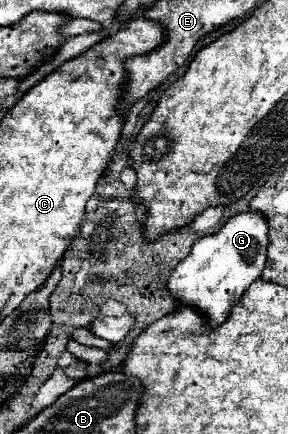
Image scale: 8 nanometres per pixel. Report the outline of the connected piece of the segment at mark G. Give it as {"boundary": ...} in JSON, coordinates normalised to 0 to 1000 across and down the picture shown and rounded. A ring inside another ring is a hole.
{"boundary":[[[840,488],[799,502],[757,539],[708,544],[674,558],[667,581],[632,599],[576,650],[576,668],[618,696],[715,728],[715,756],[778,747],[799,728],[799,710],[840,687],[861,659],[910,636],[924,613],[931,571],[931,512],[896,488]]]}

